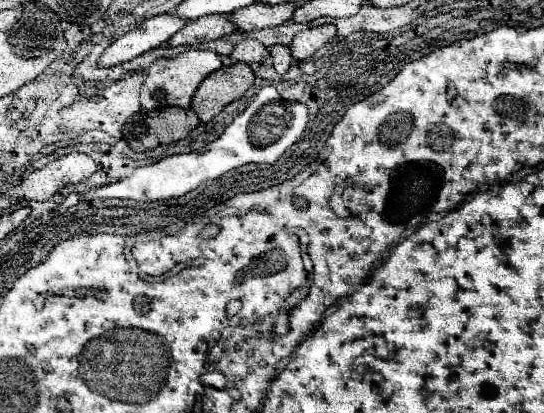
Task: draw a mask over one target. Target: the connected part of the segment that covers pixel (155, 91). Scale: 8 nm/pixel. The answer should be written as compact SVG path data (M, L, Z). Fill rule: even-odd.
M191 49L191 51L183 51L173 59L159 59L149 67L147 79L141 87L141 105L143 109L151 111L151 109L159 109L159 107L169 107L169 105L177 105L177 107L189 107L191 105L191 97L195 93L195 89L199 87L199 83L211 75L213 71L221 69L221 59L219 55L215 55L215 51L199 51L199 49Z

